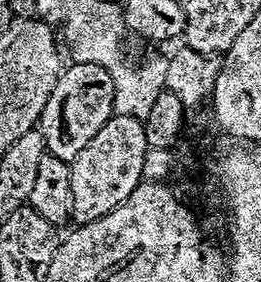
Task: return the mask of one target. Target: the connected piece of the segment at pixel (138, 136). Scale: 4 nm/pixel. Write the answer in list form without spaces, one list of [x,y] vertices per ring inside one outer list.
[[[124,115],[110,117],[105,123],[105,127],[101,127],[101,131],[97,131],[97,135],[93,135],[93,140],[85,147],[85,151],[81,151],[81,155],[77,155],[77,159],[70,162],[71,182],[73,183],[71,221],[76,226],[88,225],[94,221],[99,221],[105,215],[109,215],[109,211],[126,205],[129,195],[133,195],[135,188],[144,180],[143,168],[145,167],[147,150],[144,122]]]

